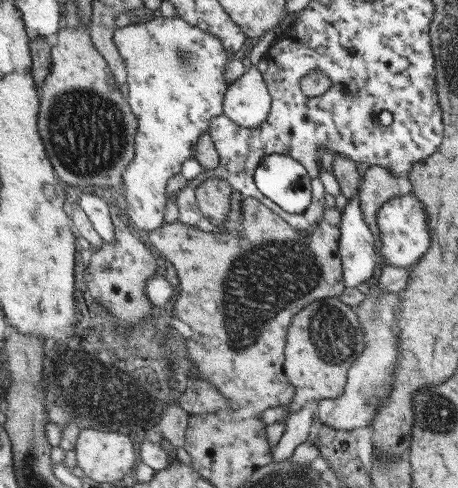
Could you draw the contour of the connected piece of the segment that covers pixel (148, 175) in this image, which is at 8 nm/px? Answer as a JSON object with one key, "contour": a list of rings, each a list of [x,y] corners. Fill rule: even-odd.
{"contour":[[[179,16],[156,17],[144,23],[132,23],[116,29],[114,33],[113,39],[126,61],[129,74],[126,97],[139,124],[136,158],[124,176],[127,220],[132,227],[151,233],[165,226],[164,212],[170,178],[180,174],[185,163],[196,158],[195,146],[200,135],[209,132],[214,117],[225,114],[223,102],[232,82],[224,80],[224,68],[231,60],[231,53],[225,49],[220,37],[190,26],[187,20]]]}

